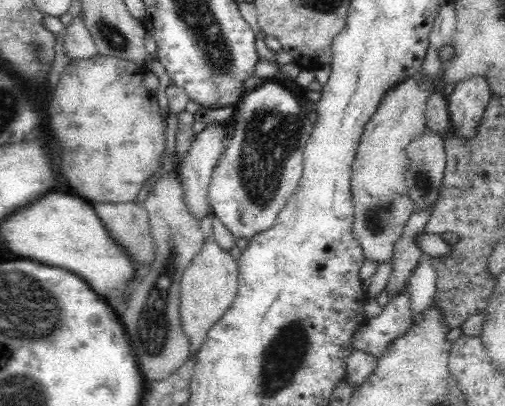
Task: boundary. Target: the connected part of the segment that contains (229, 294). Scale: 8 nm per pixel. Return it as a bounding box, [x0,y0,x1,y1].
[179,236,238,357]

